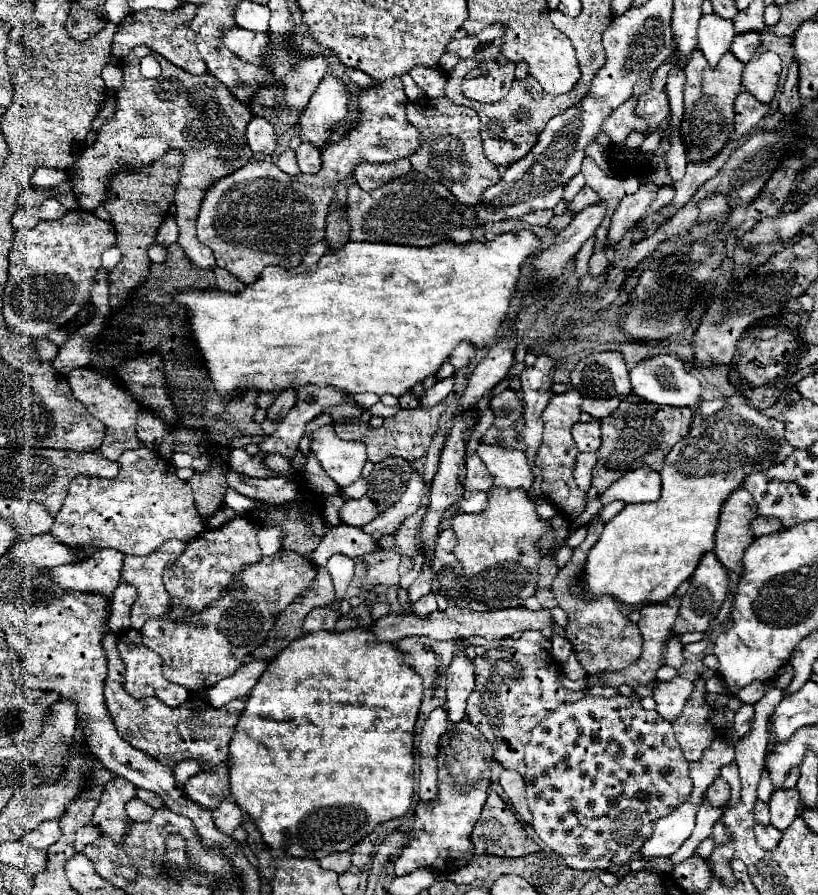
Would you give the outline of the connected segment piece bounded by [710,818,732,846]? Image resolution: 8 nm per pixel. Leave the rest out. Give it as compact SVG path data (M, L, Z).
M722 818L712 826L712 834L710 834L710 838L714 838L716 840L716 846L722 846L722 844L726 844L726 842L730 842L730 832L726 830L726 826L724 826L724 822L722 822Z

